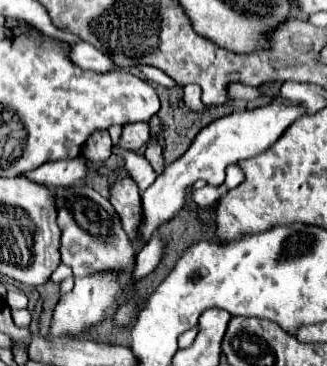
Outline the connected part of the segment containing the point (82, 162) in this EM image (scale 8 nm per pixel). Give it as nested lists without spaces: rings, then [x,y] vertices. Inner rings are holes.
[[[78,157],[74,161],[52,161],[42,167],[24,173],[30,181],[46,187],[70,187],[74,183],[84,183],[86,179],[86,159]]]

